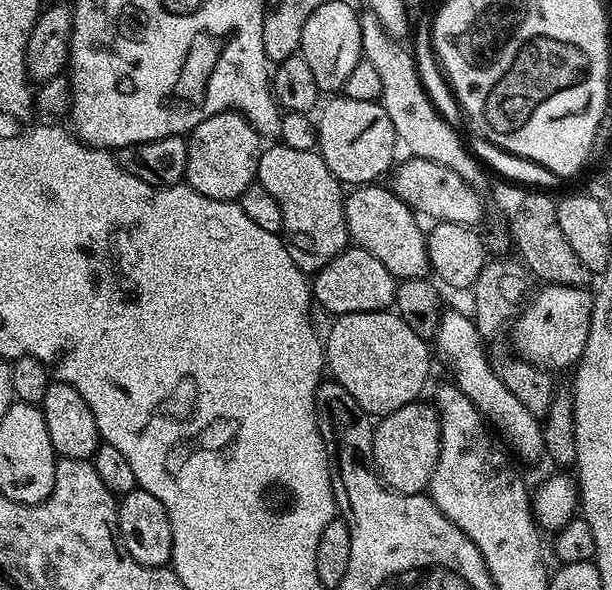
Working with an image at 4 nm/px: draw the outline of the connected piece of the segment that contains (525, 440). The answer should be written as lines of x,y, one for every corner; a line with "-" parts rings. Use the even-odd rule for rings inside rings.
449,309
442,313
435,335
435,354
436,357
438,354
445,361
445,366
449,369
450,376
453,377
450,378
452,385
460,388
463,396
467,396
467,400
475,404
475,408
485,418
486,423
500,435
503,442
503,437
505,437
504,445
514,455
517,453
525,462
537,462
540,458
544,459
546,453
541,431
542,419
538,415
527,412
519,396
513,395
508,390
507,384
499,380
494,363
492,361
489,363
489,358
485,355
484,345
486,346
486,343
481,333
478,332
477,323
472,317
464,318
463,315
456,314
455,311

